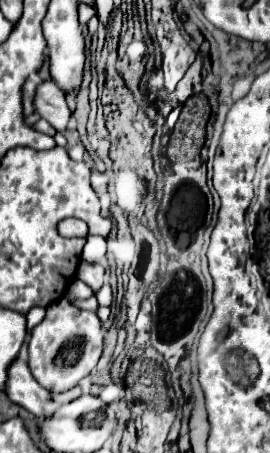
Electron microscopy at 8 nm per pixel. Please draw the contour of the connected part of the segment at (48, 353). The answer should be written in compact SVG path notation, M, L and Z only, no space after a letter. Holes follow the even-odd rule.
M68 298L56 300L46 308L44 320L34 326L28 342L28 368L36 382L48 392L66 392L74 388L84 376L88 376L102 354L102 330L96 312L80 310L68 302ZM70 344L70 360L62 356Z

